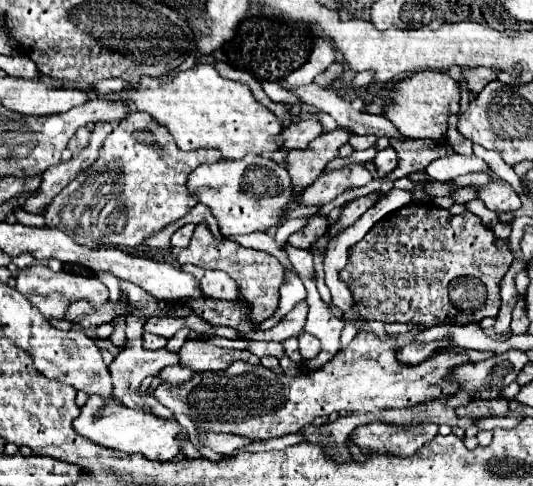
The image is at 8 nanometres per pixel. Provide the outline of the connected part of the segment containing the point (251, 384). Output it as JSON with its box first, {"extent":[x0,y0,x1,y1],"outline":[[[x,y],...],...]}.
{"extent":[154,331,468,439],"outline":[[[360,331],[348,347],[342,347],[324,367],[308,373],[300,373],[298,377],[288,377],[284,373],[276,375],[266,367],[254,367],[244,361],[232,363],[226,371],[204,371],[196,373],[192,381],[182,385],[158,385],[154,389],[154,397],[168,407],[172,413],[186,413],[192,417],[198,429],[202,431],[220,431],[234,433],[248,439],[274,439],[288,433],[298,433],[306,425],[310,425],[316,417],[328,417],[330,413],[354,413],[354,411],[378,411],[378,409],[404,409],[418,403],[428,403],[432,399],[452,395],[458,391],[458,383],[452,379],[452,371],[458,365],[468,363],[468,357],[462,353],[434,353],[426,361],[418,365],[406,365],[396,359],[400,345],[394,335],[380,339],[372,331]]]}

